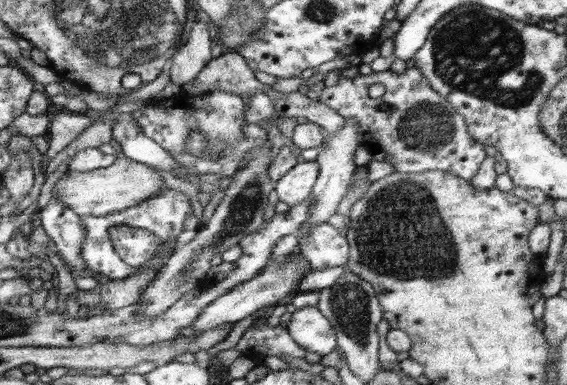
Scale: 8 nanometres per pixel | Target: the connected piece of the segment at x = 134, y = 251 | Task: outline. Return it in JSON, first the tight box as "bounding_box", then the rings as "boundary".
{"bounding_box":[112,226,160,267],"boundary":[[[117,226],[112,230],[112,242],[122,263],[140,267],[156,254],[160,239],[144,229]]]}

